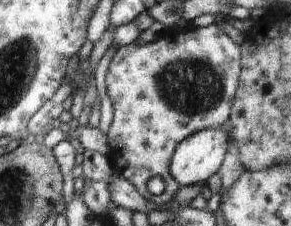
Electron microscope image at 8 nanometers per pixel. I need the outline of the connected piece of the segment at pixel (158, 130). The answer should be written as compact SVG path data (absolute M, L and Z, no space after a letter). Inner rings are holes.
M216 22L182 31L166 28L154 42L118 49L105 77L114 108L107 133L110 148L106 157L111 168L157 207L172 202L179 184L169 171L170 152L192 133L228 120L241 70L240 48ZM153 176L160 176L166 184L160 195L151 194L146 187Z

